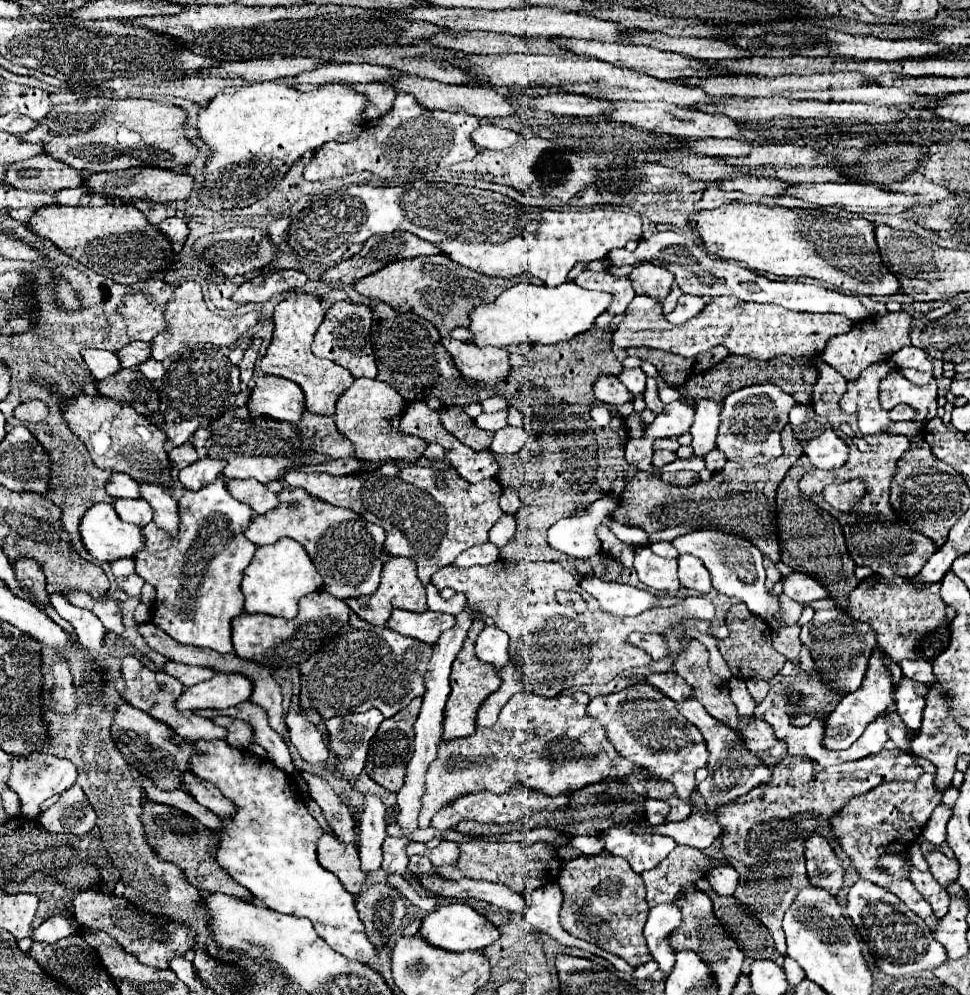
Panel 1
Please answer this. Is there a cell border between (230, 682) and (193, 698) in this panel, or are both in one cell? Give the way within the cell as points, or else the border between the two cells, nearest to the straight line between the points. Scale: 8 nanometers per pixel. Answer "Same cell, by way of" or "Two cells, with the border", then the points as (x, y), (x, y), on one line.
Same cell, by way of (214, 695)

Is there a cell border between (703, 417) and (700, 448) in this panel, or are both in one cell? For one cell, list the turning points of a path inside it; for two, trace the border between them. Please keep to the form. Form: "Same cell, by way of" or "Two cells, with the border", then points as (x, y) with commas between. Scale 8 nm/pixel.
Same cell, by way of (700, 433)

